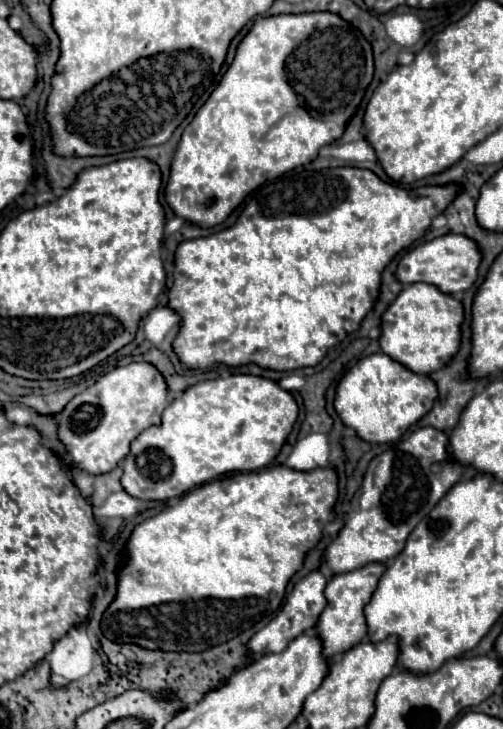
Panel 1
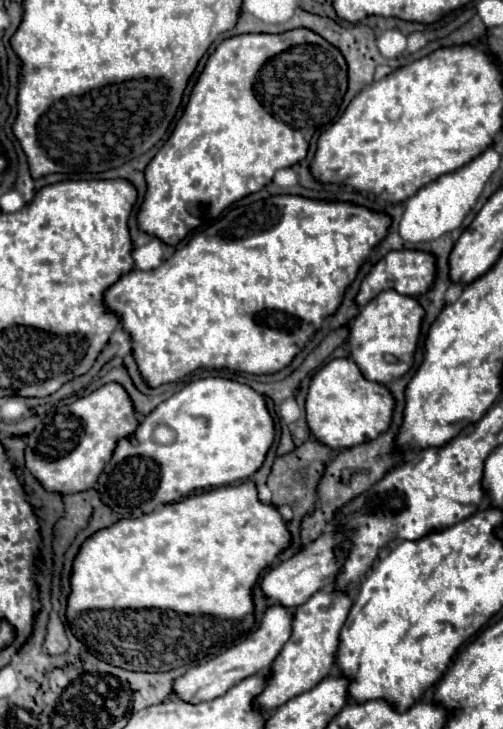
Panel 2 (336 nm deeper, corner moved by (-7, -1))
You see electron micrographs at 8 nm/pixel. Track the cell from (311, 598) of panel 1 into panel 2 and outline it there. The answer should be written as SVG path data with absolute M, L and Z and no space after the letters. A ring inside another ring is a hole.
M278 604L268 606L264 612L264 618L260 620L260 626L246 640L242 640L240 644L234 644L232 648L208 660L206 664L194 666L186 674L178 676L176 684L172 684L172 694L178 700L190 702L190 704L200 704L200 702L208 702L218 696L224 696L240 680L258 672L266 672L272 666L274 658L280 654L280 648L288 642L290 634L292 634L292 614L284 606L278 606Z

